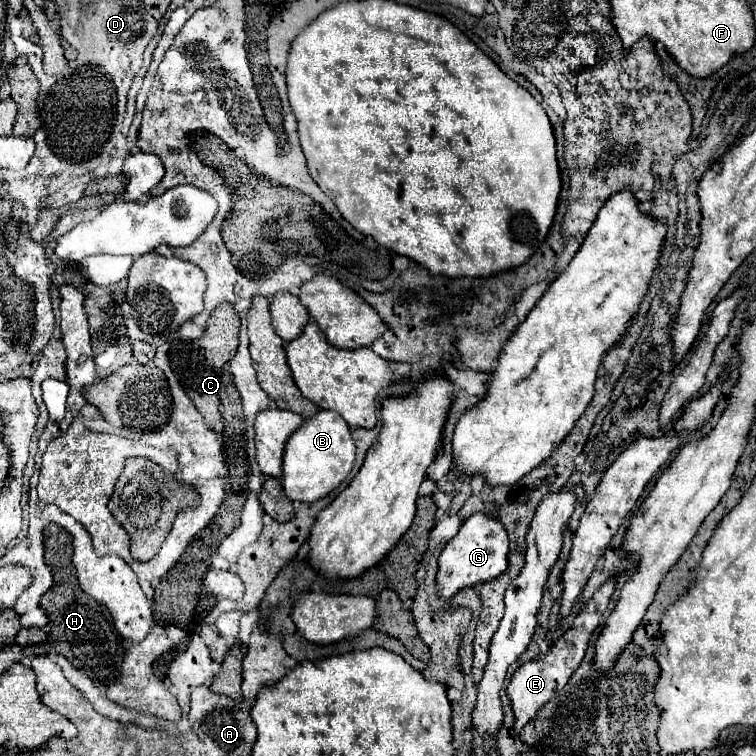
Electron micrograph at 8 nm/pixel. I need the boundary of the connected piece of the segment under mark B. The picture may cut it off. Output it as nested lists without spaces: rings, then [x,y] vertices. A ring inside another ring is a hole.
[[[321,409],[311,419],[303,421],[303,425],[293,433],[293,437],[287,439],[283,451],[283,475],[281,475],[285,495],[291,501],[313,503],[341,485],[341,481],[351,471],[353,461],[355,461],[355,445],[349,425],[343,421],[339,413]]]

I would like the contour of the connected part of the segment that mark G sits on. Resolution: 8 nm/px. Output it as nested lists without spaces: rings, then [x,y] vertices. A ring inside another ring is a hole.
[[[481,513],[471,515],[461,525],[459,533],[445,545],[439,557],[439,571],[435,577],[437,599],[441,603],[447,603],[467,587],[475,587],[479,583],[497,579],[507,569],[507,553],[509,553],[509,541],[503,525],[497,519],[491,519]]]

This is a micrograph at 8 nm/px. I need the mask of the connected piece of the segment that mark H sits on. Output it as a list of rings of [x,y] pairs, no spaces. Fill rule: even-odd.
[[[45,531],[45,563],[49,563],[51,571],[53,571],[53,587],[41,597],[41,609],[45,609],[49,623],[45,627],[47,631],[47,641],[39,643],[39,645],[29,645],[23,649],[25,655],[65,655],[75,667],[83,669],[91,679],[97,679],[101,683],[109,683],[119,675],[119,665],[123,659],[123,639],[119,637],[117,629],[113,627],[113,619],[107,611],[105,605],[97,603],[93,597],[89,597],[87,593],[81,591],[77,577],[75,577],[75,569],[71,563],[71,541],[67,539],[69,535],[65,535],[63,531],[53,531],[53,539],[49,537],[49,531]]]

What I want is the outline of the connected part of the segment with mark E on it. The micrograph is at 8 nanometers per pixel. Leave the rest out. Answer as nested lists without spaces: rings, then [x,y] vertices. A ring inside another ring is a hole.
[[[615,579],[605,581],[595,591],[595,595],[589,601],[589,605],[575,617],[573,627],[561,635],[561,639],[549,649],[549,653],[547,655],[541,655],[537,661],[523,663],[521,669],[513,675],[513,679],[511,679],[509,687],[507,687],[507,695],[511,699],[511,709],[513,709],[513,715],[515,715],[515,727],[513,727],[515,733],[519,733],[529,721],[533,721],[537,717],[537,713],[541,711],[541,707],[547,705],[557,695],[557,691],[563,689],[569,683],[569,677],[577,671],[579,663],[585,657],[585,651],[587,651],[587,645],[589,645],[589,639],[591,639],[591,633],[597,629],[597,625],[601,623],[603,613],[609,607],[609,599],[611,599],[613,589],[615,589]]]

